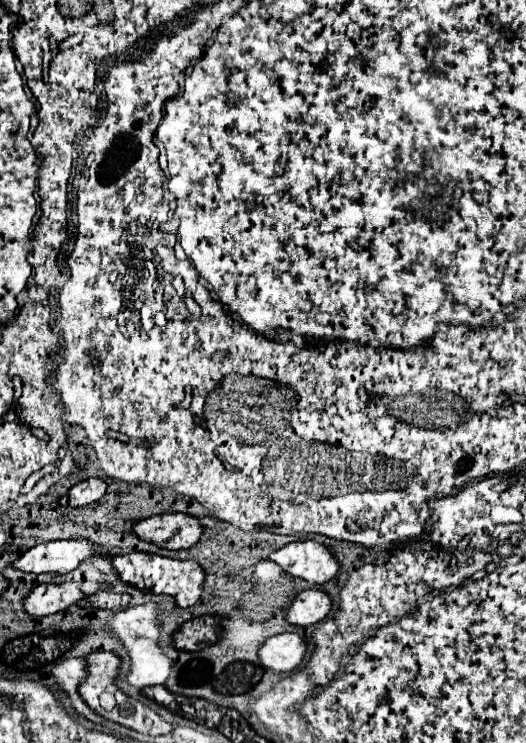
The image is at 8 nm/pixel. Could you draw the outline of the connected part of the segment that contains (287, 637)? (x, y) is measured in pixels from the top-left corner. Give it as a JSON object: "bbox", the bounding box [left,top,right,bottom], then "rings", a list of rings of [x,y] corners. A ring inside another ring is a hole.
{"bbox":[260,633,306,673],"rings":[[[280,633],[260,647],[260,663],[280,673],[296,669],[306,655],[306,641],[298,633]]]}

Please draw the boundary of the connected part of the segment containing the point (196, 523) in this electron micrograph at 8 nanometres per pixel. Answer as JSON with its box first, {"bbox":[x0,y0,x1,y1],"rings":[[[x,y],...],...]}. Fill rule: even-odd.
{"bbox":[134,513,204,549],"rings":[[[162,513],[142,519],[134,527],[136,535],[144,541],[158,543],[166,549],[188,549],[196,545],[204,533],[198,517],[188,513]]]}

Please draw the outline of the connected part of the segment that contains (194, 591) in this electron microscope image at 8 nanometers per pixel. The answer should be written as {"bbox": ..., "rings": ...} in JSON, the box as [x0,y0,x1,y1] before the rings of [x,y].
{"bbox":[112,553,206,609],"rings":[[[128,553],[128,555],[116,555],[112,559],[114,569],[120,573],[120,579],[138,587],[150,587],[154,593],[166,593],[176,597],[176,603],[186,609],[190,605],[194,605],[204,589],[204,579],[206,573],[204,569],[188,559],[188,561],[178,561],[178,559],[170,559],[170,557],[162,557],[162,555],[154,555],[154,553]]]}

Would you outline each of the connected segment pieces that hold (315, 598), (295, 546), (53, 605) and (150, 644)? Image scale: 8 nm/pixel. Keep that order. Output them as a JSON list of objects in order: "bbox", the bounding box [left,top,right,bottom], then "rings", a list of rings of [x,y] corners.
[{"bbox":[286,589,332,627],"rings":[[[306,589],[306,591],[298,593],[290,611],[286,613],[286,619],[294,625],[306,627],[306,625],[314,625],[314,623],[324,621],[328,617],[330,609],[332,609],[332,601],[326,591]]]},{"bbox":[270,541,340,583],"rings":[[[294,541],[274,551],[270,561],[278,563],[290,575],[302,577],[308,583],[326,583],[338,575],[340,563],[336,555],[318,541]]]},{"bbox":[24,579,86,617],"rings":[[[66,579],[62,583],[42,583],[28,595],[28,599],[24,601],[24,609],[32,617],[44,617],[68,609],[82,597],[86,595],[74,579]]]},{"bbox":[110,603,174,687],"rings":[[[146,603],[138,607],[130,607],[126,611],[118,611],[110,619],[110,627],[116,637],[122,639],[122,643],[128,649],[128,655],[132,659],[130,675],[126,677],[130,685],[136,687],[148,687],[148,685],[160,685],[168,681],[168,673],[172,673],[174,661],[162,651],[158,645],[160,633],[162,633],[162,623],[160,623],[160,605],[158,603]]]}]

